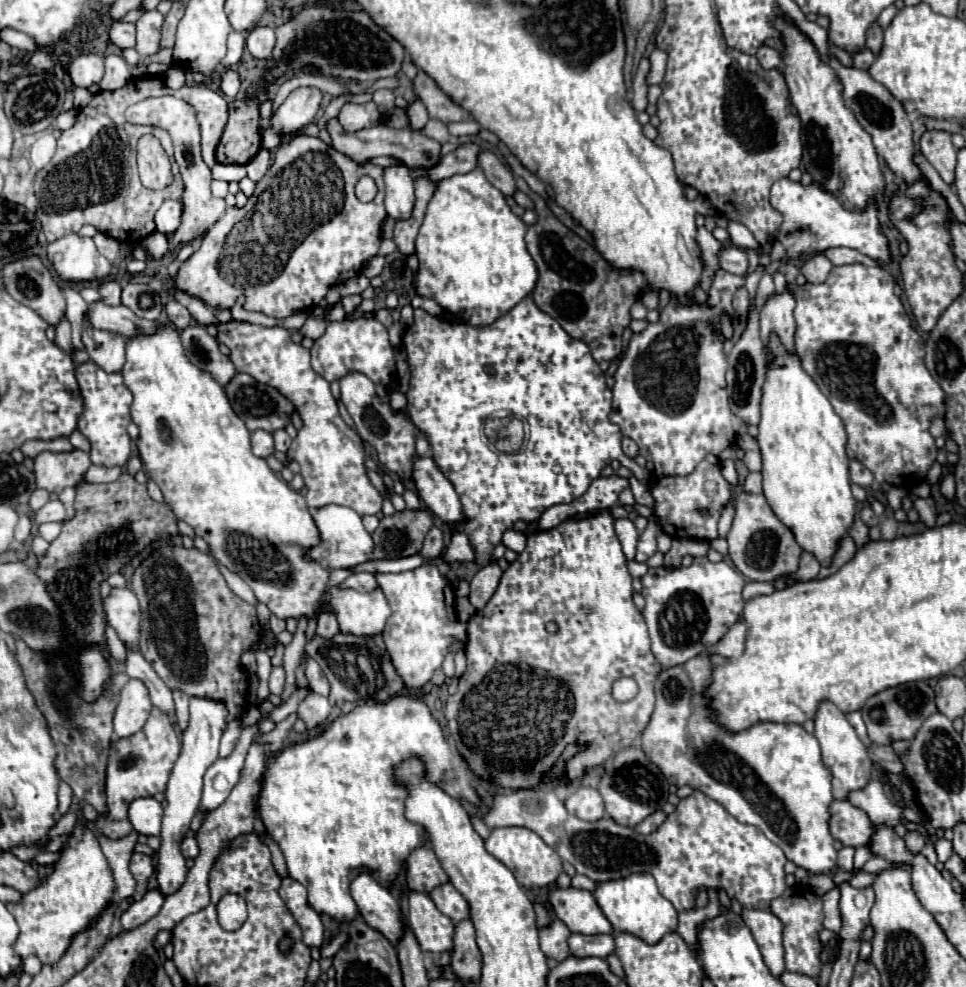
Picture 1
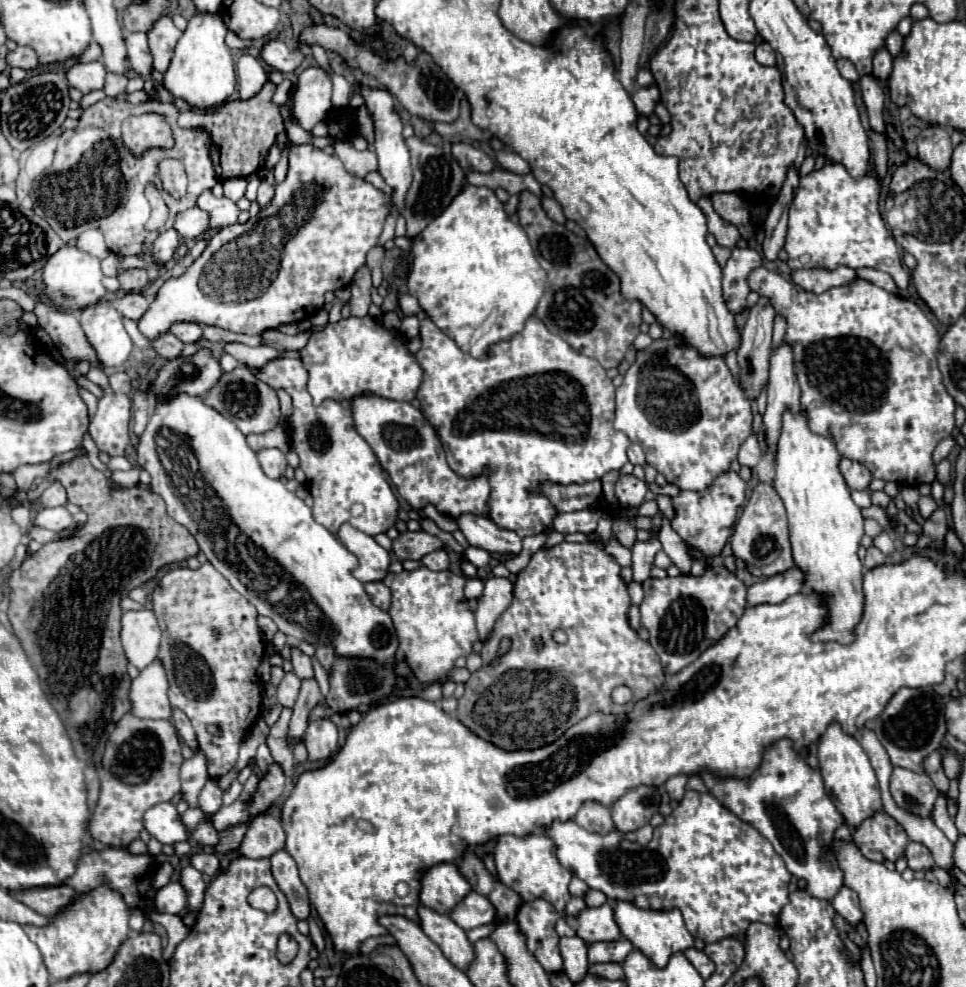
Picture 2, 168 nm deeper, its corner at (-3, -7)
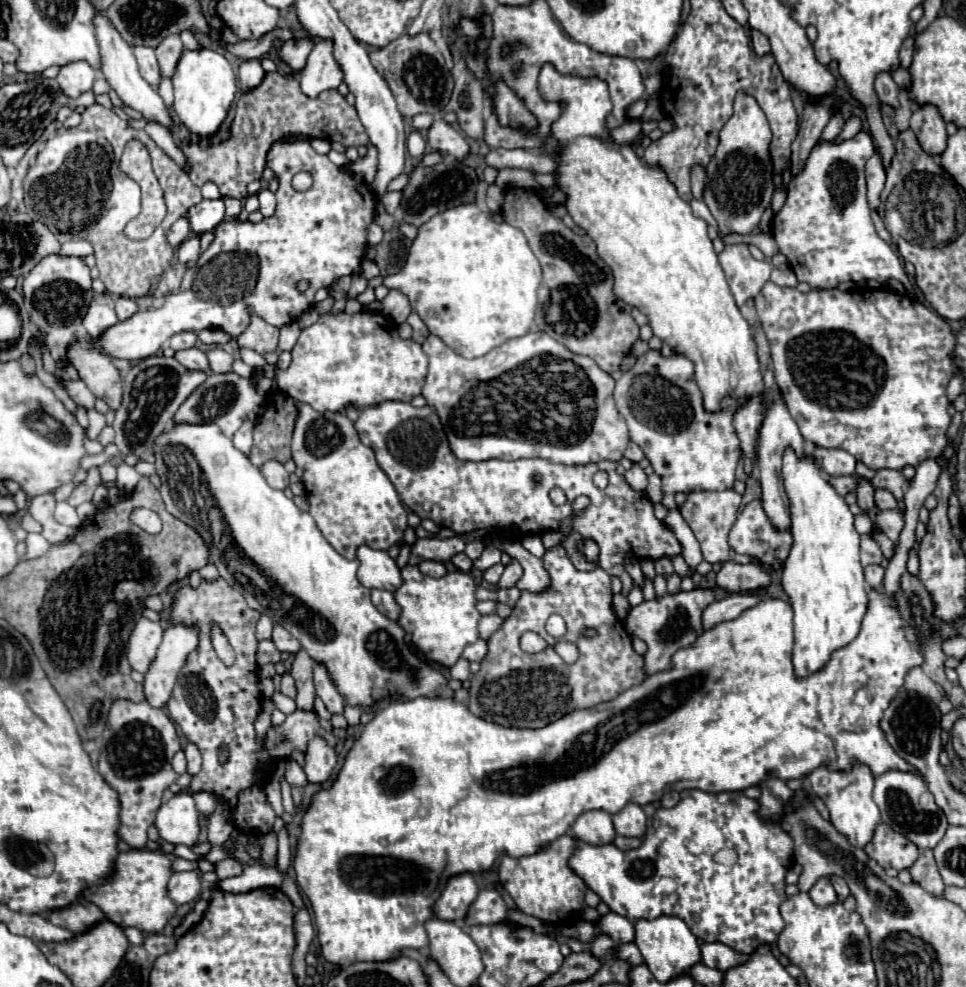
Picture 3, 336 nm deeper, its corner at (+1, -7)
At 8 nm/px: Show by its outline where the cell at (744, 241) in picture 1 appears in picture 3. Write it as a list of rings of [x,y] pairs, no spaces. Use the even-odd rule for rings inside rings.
[[[693,167],[693,173],[691,173],[691,191],[693,191],[695,199],[703,199],[705,175],[701,173],[701,167]]]

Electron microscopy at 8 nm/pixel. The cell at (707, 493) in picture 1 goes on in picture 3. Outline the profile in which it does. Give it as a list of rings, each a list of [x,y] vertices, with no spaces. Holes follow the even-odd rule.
[[[725,489],[725,491],[689,493],[687,501],[679,507],[685,523],[693,529],[697,541],[701,543],[701,553],[703,553],[705,561],[719,563],[719,561],[727,561],[731,557],[731,549],[727,545],[727,533],[729,533],[731,525],[735,523],[739,505],[741,505],[741,495],[735,489]]]

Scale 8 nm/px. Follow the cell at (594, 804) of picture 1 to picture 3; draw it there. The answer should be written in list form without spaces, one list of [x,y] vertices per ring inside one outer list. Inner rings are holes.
[[[585,811],[571,825],[571,835],[593,845],[611,843],[615,837],[611,815],[607,811]]]

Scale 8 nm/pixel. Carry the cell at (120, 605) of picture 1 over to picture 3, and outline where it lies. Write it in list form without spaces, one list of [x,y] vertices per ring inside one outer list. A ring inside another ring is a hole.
[[[141,617],[135,623],[131,637],[129,637],[129,643],[127,643],[129,665],[135,671],[145,673],[149,669],[149,663],[151,663],[157,647],[161,645],[161,639],[163,639],[163,625]]]

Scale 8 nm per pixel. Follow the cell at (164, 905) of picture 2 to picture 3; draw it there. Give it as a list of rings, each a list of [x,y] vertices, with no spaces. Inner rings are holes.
[[[183,871],[183,873],[173,873],[173,877],[169,879],[169,899],[175,905],[185,905],[191,903],[199,897],[201,891],[201,881],[199,881],[199,873],[197,871]]]

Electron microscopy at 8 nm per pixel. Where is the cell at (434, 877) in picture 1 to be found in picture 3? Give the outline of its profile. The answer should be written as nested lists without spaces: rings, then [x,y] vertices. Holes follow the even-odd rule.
[[[461,873],[461,875],[451,877],[433,905],[435,917],[449,919],[449,921],[461,921],[469,905],[473,903],[473,899],[477,897],[477,891],[479,889],[475,887],[471,873]]]

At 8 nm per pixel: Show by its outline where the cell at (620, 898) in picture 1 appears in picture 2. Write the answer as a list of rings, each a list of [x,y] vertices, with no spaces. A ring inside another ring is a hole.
[[[619,901],[615,905],[615,921],[623,933],[623,937],[627,937],[643,955],[649,955],[649,959],[653,959],[653,963],[657,963],[657,967],[665,967],[665,963],[669,961],[669,955],[673,955],[673,951],[685,951],[689,947],[693,947],[693,937],[687,931],[681,911],[673,909],[673,911],[651,911],[651,909],[637,909],[631,903]]]

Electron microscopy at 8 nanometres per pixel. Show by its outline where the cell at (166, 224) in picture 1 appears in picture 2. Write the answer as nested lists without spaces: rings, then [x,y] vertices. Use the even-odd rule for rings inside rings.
[[[199,207],[187,209],[177,215],[175,229],[179,231],[181,237],[197,239],[209,231],[209,215],[205,215],[205,211],[201,211]]]

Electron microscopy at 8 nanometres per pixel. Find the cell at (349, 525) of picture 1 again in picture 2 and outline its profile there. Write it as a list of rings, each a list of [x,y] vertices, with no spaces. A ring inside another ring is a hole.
[[[349,523],[341,525],[337,537],[359,559],[359,567],[353,571],[353,575],[361,583],[385,579],[385,575],[389,573],[391,555],[373,537],[361,533],[359,529],[351,527]]]

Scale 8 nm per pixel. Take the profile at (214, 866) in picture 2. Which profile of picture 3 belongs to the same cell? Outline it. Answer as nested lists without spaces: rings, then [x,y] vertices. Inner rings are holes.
[[[227,857],[227,859],[219,861],[219,863],[215,863],[215,873],[217,873],[217,877],[219,877],[219,879],[235,877],[235,875],[239,875],[241,871],[243,871],[241,863],[239,863],[237,859],[233,859],[233,857]]]

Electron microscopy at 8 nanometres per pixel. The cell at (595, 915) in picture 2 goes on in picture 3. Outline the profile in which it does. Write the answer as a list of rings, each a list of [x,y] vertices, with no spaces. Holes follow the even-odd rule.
[[[607,913],[603,917],[597,919],[597,923],[593,923],[595,929],[603,935],[609,935],[615,945],[625,945],[625,943],[631,943],[633,937],[635,937],[635,931],[633,931],[633,923],[627,919],[627,917],[621,917],[617,913]]]

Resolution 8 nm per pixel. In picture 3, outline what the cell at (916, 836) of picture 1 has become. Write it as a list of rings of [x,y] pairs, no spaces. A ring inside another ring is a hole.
[[[921,849],[917,861],[909,867],[909,873],[913,877],[913,881],[917,881],[921,887],[925,887],[925,891],[943,897],[943,879],[937,871],[937,863],[933,859],[933,851],[931,849]]]

